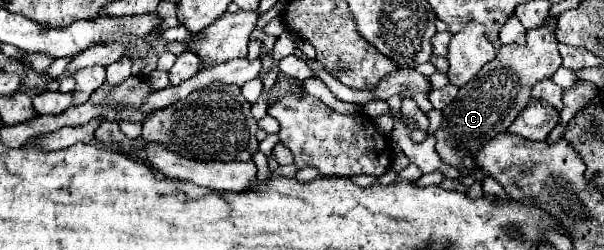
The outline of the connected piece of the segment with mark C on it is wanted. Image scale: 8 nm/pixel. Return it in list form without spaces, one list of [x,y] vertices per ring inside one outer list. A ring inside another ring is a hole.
[[[548,25],[532,29],[526,33],[526,45],[502,45],[496,57],[486,63],[478,75],[458,91],[456,99],[442,111],[442,127],[434,133],[436,151],[440,159],[460,171],[472,173],[478,169],[474,153],[480,149],[478,145],[488,139],[504,133],[518,113],[528,105],[530,91],[534,83],[552,77],[554,71],[562,65],[562,57],[558,53],[558,41]]]

